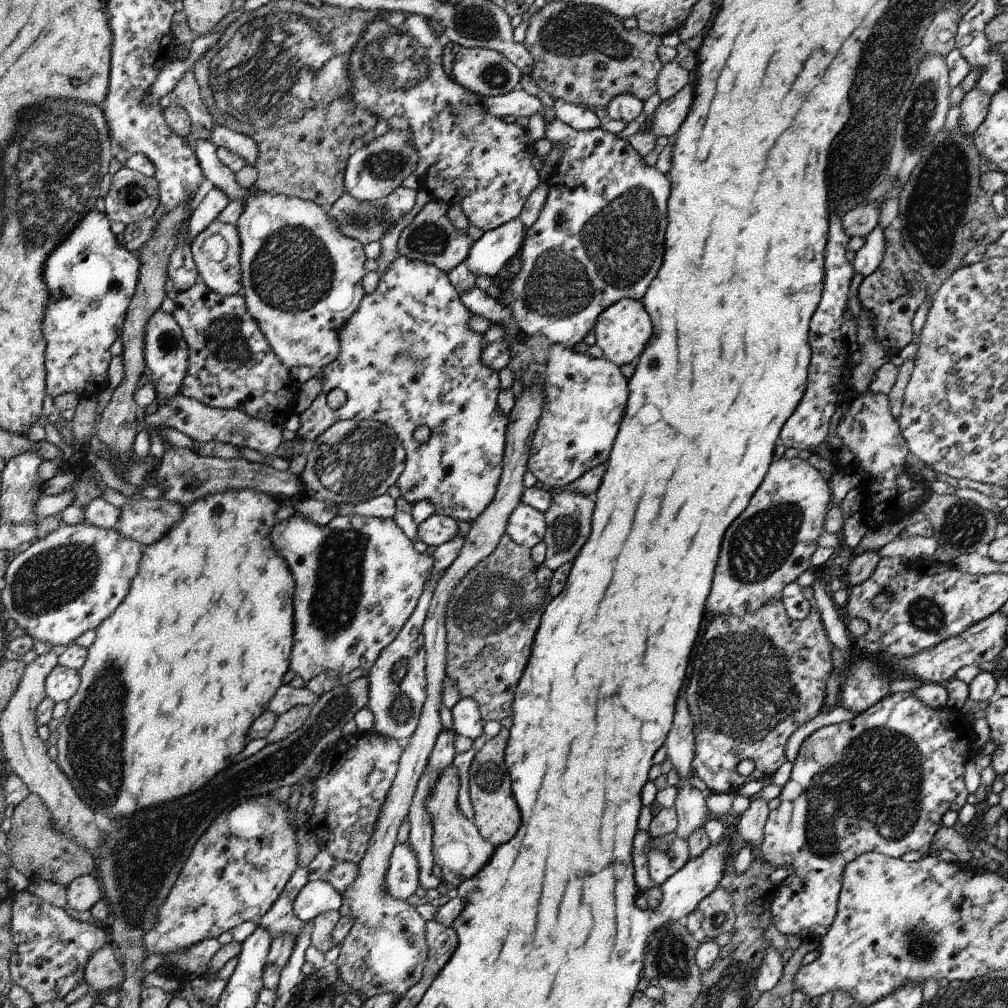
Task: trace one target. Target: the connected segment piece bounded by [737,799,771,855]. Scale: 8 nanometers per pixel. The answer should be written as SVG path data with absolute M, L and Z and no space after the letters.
M754 799L749 808L741 814L737 824L740 836L748 842L755 855L760 853L765 835L765 824L771 811L767 804L768 801L764 799Z

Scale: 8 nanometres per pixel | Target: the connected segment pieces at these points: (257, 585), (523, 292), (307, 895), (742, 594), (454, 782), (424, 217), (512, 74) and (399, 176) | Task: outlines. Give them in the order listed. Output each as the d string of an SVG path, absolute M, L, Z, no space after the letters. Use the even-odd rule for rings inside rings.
M252 489L227 490L205 496L185 506L183 519L157 543L145 547L138 576L121 606L101 626L96 628L96 640L87 648L84 666L80 668L81 683L76 694L68 701L66 717L58 727L58 758L56 763L68 777L79 797L94 811L108 814L111 819L129 817L150 806L170 802L174 798L196 792L211 782L219 773L226 771L233 760L246 748L250 728L274 700L282 687L282 676L290 664L292 630L296 616L292 616L292 594L294 578L286 562L272 550L268 534L272 534L276 518L276 504L270 494Z
M558 117L546 124L544 137L552 146L560 146L561 156L554 165L553 171L548 177L548 195L546 202L538 216L538 219L530 228L526 229L524 243L520 251L521 268L514 278L514 285L505 291L501 290L500 299L490 297L485 290L474 287L468 292L461 293L461 300L468 306L469 311L481 316L491 325L503 326L509 333L502 340L507 340L511 350L511 362L509 368L514 372L514 378L522 382L524 389L530 389L532 385L541 385L541 393L545 398L544 406L547 411L542 412L539 418L538 430L534 433L529 461L527 468L540 480L542 484L550 486L552 491L559 491L567 488L570 483L580 479L582 475L594 467L607 463L612 454L613 444L618 434L620 423L622 422L627 402L628 402L628 380L620 372L617 364L614 364L606 357L592 358L587 353L574 351L576 344L584 340L590 330L594 330L598 318L614 303L622 299L642 300L646 294L650 282L656 278L658 268L662 266L662 256L664 256L664 230L668 226L666 218L668 202L671 193L671 182L667 174L660 172L656 167L646 164L641 154L626 139L619 138L616 134L604 131L601 126L590 130L578 131L574 127L564 124ZM520 336L527 337L527 341L520 339Z
M309 880L294 899L293 911L302 922L306 922L329 910L339 910L343 902L342 894L329 882Z
M782 457L769 466L748 508L730 524L730 528L724 534L718 566L714 572L714 592L710 592L710 608L706 608L710 612L706 626L716 615L743 617L753 614L765 602L781 599L782 589L796 581L798 576L808 568L810 556L816 550L818 536L822 534L824 516L828 508L830 508L830 490L820 471L810 466L808 460L799 457L792 459Z
M446 765L439 774L430 794L425 798L425 807L433 826L433 859L442 870L442 880L449 887L458 887L466 879L477 874L492 859L493 844L481 835L480 829L472 820L464 816L458 807L460 779L455 765Z
M430 201L425 204L414 220L400 233L398 254L434 265L447 274L460 263L464 263L473 240L468 234L454 227L446 215L447 210L447 204L442 201Z
M462 47L452 66L454 80L484 98L509 93L522 78L517 65L494 49Z
M390 129L384 136L374 139L368 146L363 146L358 152L353 154L353 158L349 160L349 166L346 167L345 185L346 192L353 196L357 201L381 202L386 199L386 196L394 192L396 188L401 186L402 181L408 178L417 168L417 152L412 148L409 136L400 131Z

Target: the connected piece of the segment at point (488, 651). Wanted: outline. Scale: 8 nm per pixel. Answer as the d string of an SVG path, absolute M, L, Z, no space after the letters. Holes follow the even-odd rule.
M504 534L496 550L474 567L462 582L452 591L447 604L445 627L447 630L446 672L460 691L461 698L472 697L479 706L483 720L501 721L513 714L513 699L525 668L529 664L531 648L536 631L541 623L545 598L550 598L548 590L542 590L536 581L539 565L532 560L530 547L519 545ZM532 611L529 620L522 620L522 614Z

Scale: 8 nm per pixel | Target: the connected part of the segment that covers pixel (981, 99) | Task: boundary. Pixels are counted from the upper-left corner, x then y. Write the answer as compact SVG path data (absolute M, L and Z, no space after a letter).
M976 87L965 94L959 105L961 114L958 124L958 128L965 135L973 135L976 129L984 122L991 101L991 95L980 91Z

